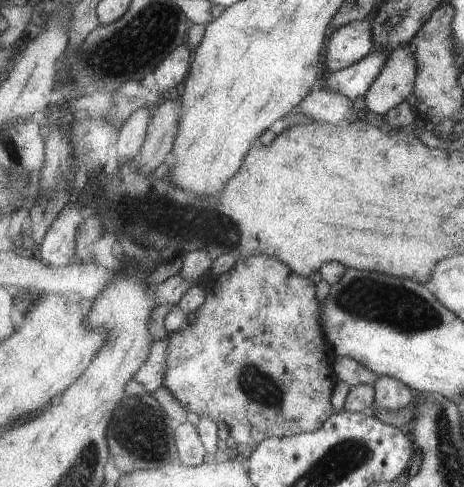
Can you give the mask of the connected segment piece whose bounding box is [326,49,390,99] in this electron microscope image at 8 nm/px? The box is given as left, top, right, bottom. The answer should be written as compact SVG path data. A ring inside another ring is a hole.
M373 50L358 63L331 73L326 78L327 90L352 99L365 96L372 83L377 80L389 54L387 50Z

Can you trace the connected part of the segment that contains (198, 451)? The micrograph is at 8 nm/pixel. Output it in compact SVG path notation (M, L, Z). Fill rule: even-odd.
M185 422L176 428L176 443L179 462L199 466L208 461L206 446L197 426Z

